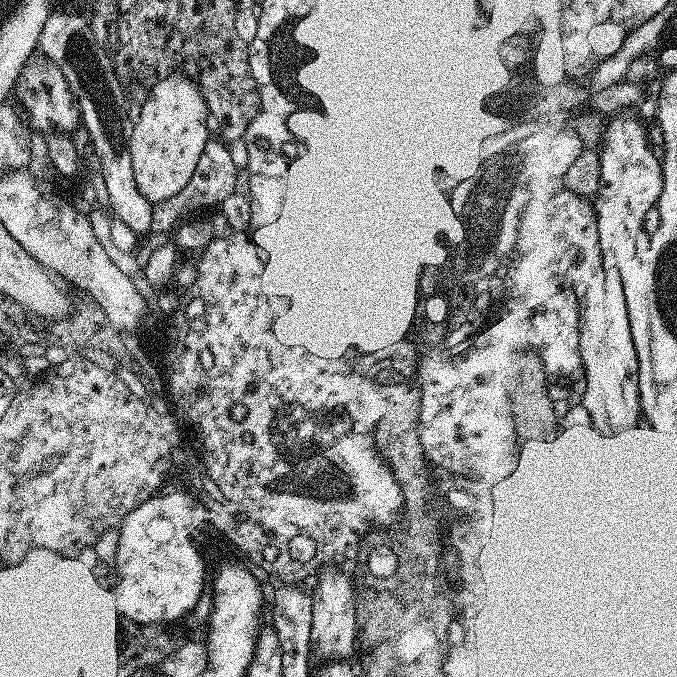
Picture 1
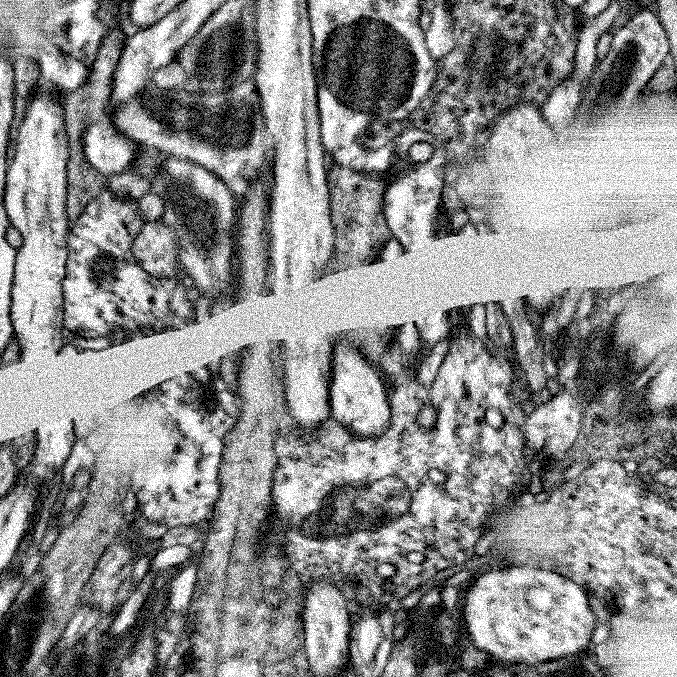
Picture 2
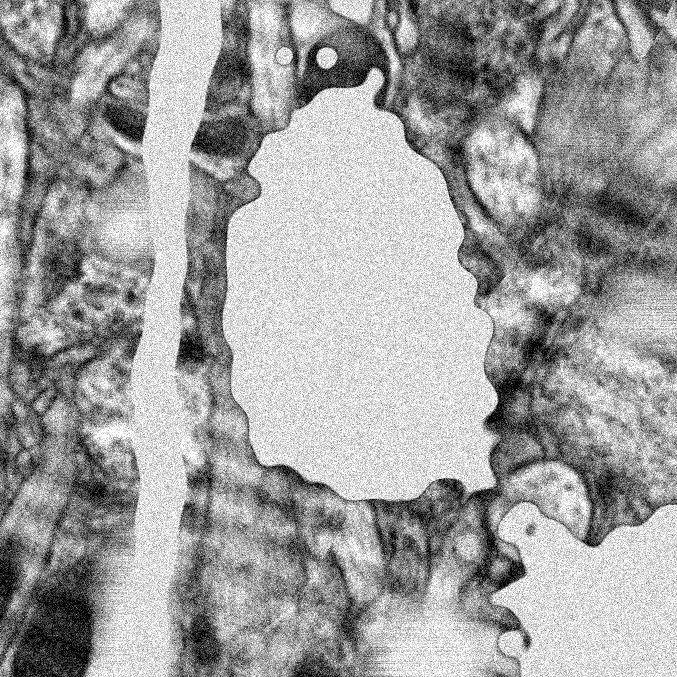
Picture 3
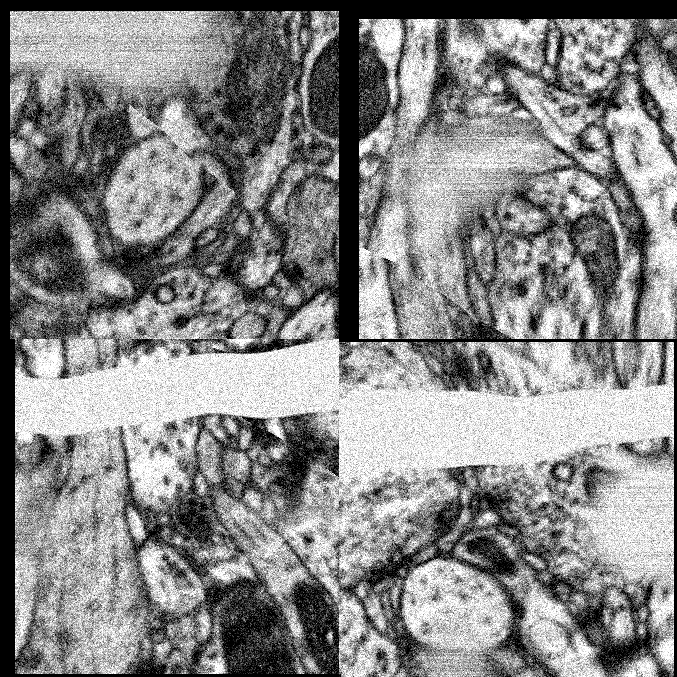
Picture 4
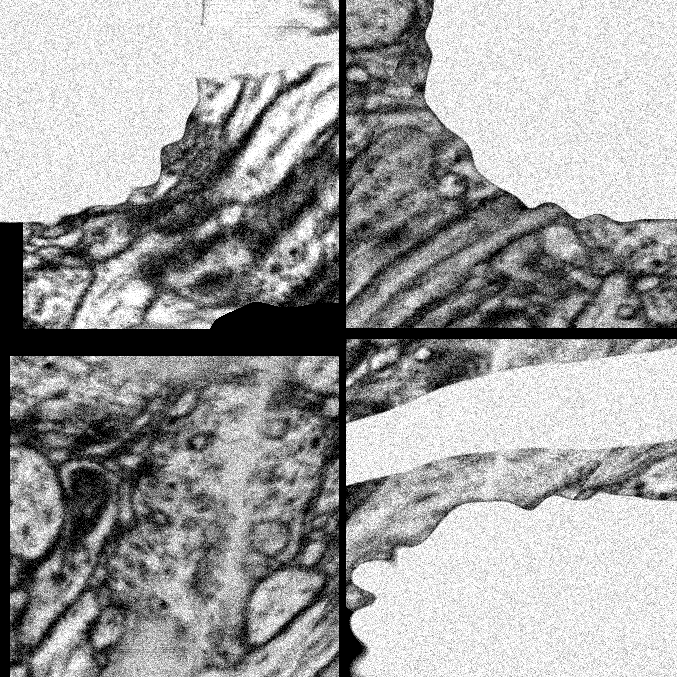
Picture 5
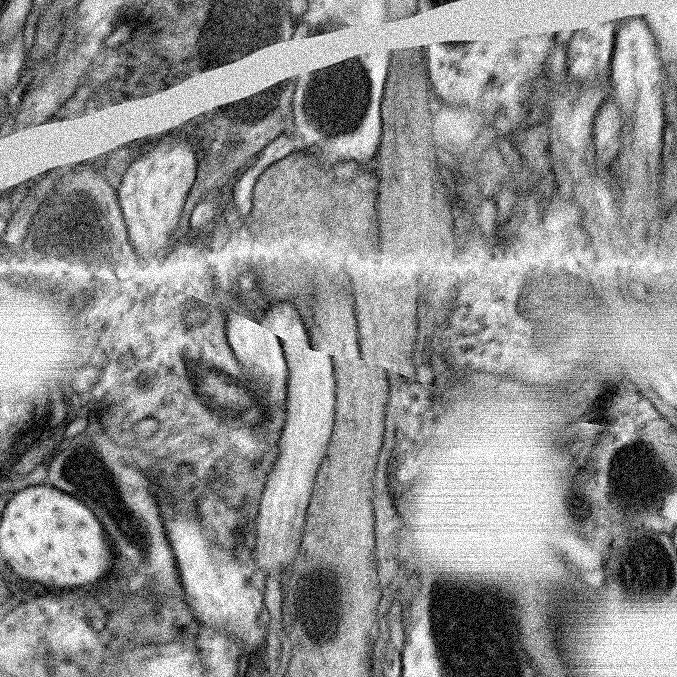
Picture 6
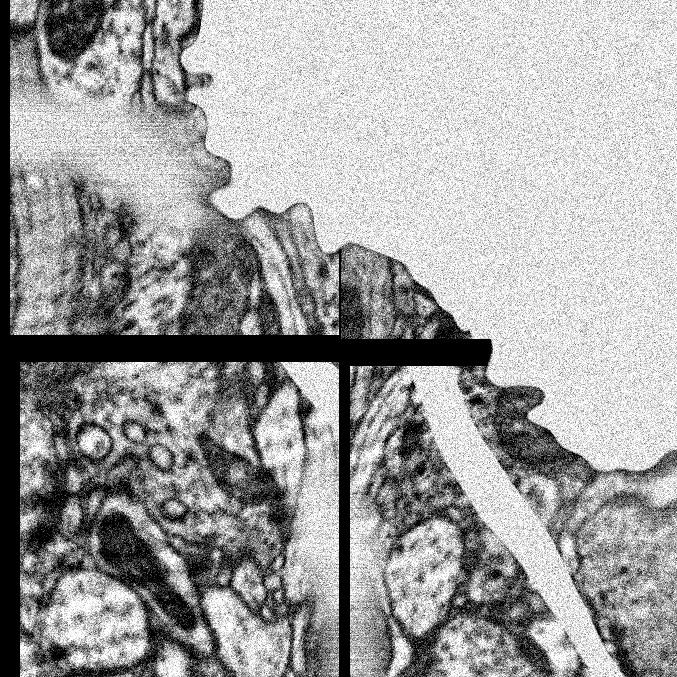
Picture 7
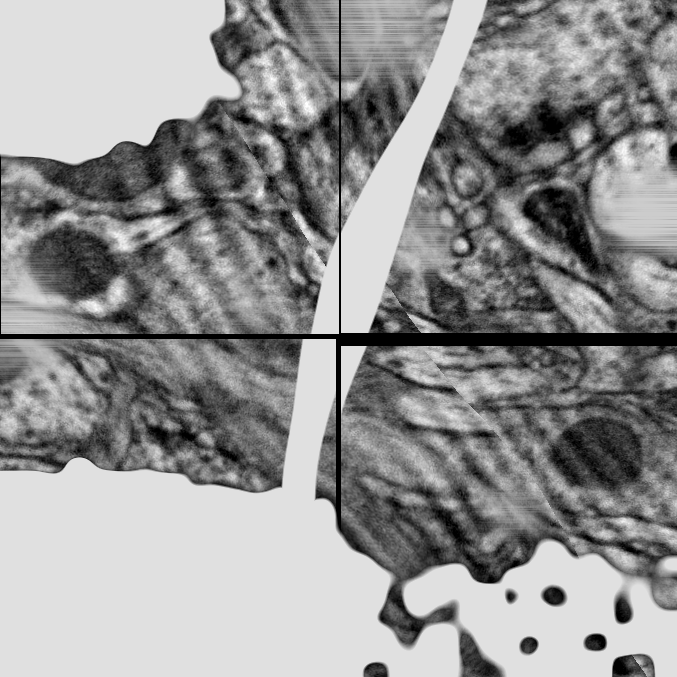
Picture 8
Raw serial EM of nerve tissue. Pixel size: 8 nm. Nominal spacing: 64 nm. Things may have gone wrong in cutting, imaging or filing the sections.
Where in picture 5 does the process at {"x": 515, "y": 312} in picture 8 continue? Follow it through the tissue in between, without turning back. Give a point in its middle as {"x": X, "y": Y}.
{"x": 111, "y": 622}

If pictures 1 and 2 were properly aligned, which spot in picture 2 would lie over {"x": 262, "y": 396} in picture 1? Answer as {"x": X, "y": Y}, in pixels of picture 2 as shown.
{"x": 425, "y": 479}

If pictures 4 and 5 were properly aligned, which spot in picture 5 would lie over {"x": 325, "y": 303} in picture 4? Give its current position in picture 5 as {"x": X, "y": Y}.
{"x": 315, "y": 586}

